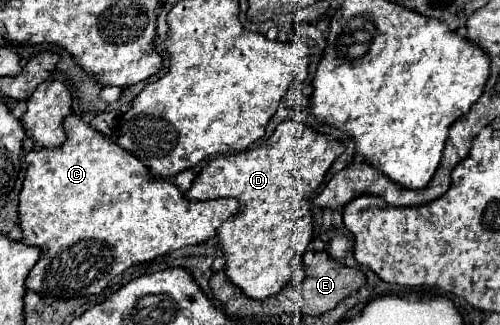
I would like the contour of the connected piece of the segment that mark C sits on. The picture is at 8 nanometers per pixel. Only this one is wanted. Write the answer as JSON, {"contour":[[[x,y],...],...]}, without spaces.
{"contour":[[[79,114],[65,118],[65,132],[67,140],[61,146],[27,154],[27,176],[19,196],[23,242],[41,248],[41,258],[27,278],[27,288],[41,296],[77,298],[99,294],[117,274],[133,264],[209,240],[225,220],[239,212],[237,198],[191,202],[169,178],[151,178],[151,172],[141,160],[125,152],[113,138],[91,128]]]}

